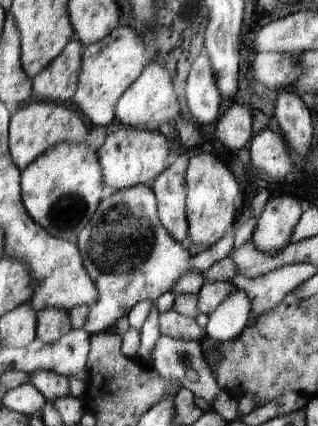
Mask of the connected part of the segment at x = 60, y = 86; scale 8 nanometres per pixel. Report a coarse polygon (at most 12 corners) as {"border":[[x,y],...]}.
{"border":[[69,40],[33,78],[38,101],[68,102],[78,90],[82,45]]}

